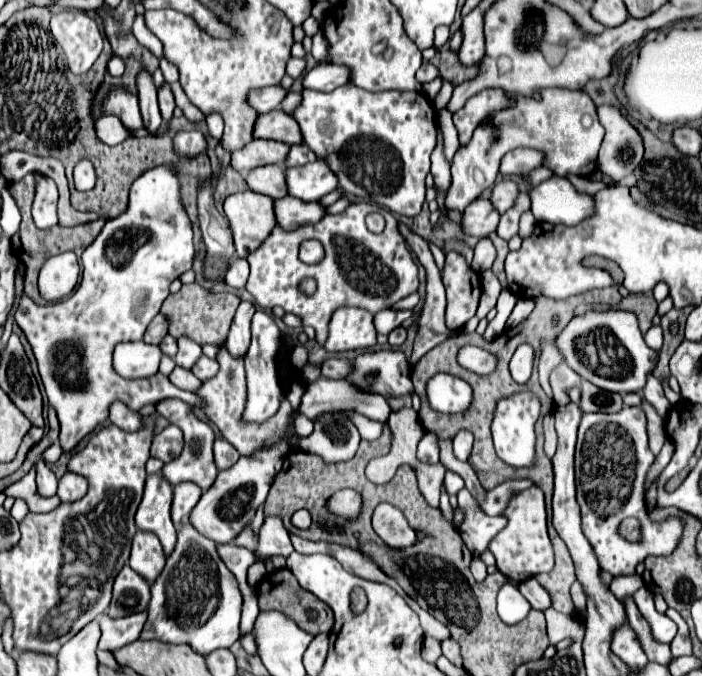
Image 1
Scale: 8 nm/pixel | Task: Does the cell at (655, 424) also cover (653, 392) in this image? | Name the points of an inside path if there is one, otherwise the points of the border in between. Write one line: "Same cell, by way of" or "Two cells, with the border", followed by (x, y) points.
Two cells, with the border (643, 400), (646, 400), (647, 403), (650, 403), (654, 407), (654, 410), (658, 413), (658, 416), (662, 418), (663, 421), (665, 421)

